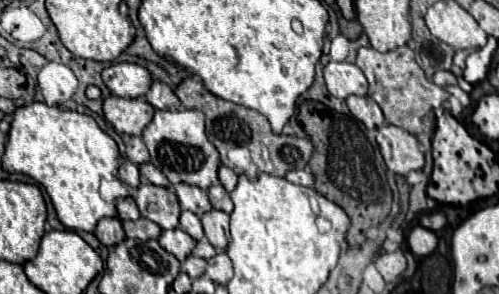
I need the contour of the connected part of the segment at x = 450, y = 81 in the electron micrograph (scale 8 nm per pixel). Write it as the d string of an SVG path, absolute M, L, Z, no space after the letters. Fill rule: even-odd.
M435 71L431 81L435 85L441 85L441 87L445 87L445 85L457 85L457 77L451 71Z

